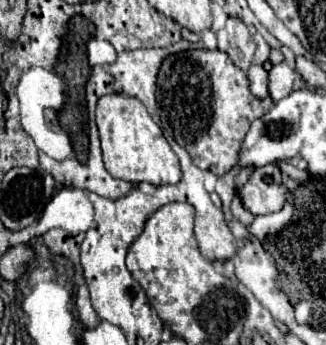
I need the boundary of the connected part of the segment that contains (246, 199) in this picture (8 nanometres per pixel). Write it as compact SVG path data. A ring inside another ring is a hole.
M274 163L254 169L246 185L238 187L236 193L252 215L276 213L286 203L286 187L282 185L280 169Z

